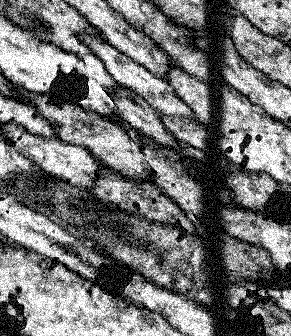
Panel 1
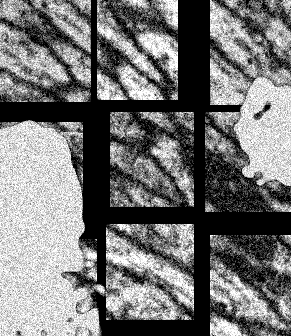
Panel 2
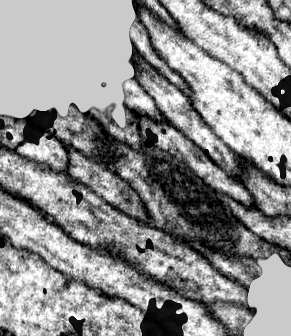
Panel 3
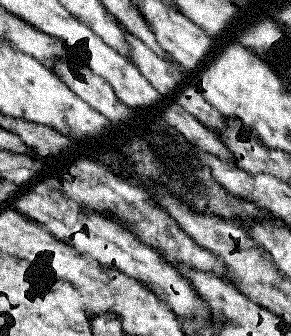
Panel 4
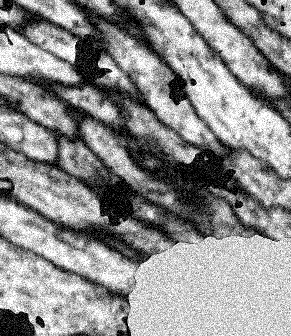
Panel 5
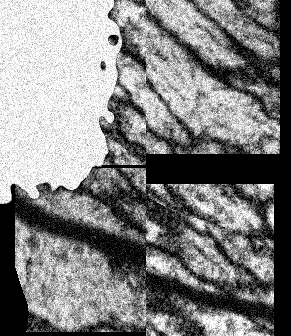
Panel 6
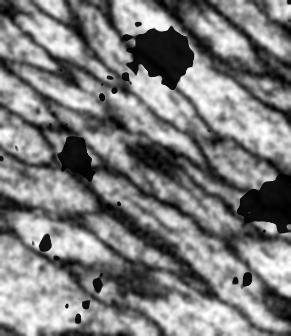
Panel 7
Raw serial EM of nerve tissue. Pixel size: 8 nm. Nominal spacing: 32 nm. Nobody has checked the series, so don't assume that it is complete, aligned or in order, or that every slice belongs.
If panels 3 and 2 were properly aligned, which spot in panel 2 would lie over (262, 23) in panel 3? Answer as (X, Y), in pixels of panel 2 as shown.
(254, 18)

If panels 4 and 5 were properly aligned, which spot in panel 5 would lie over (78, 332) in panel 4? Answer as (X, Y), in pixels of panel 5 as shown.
(92, 323)

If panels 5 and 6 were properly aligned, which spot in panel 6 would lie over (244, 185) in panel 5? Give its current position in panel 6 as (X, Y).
(199, 209)

